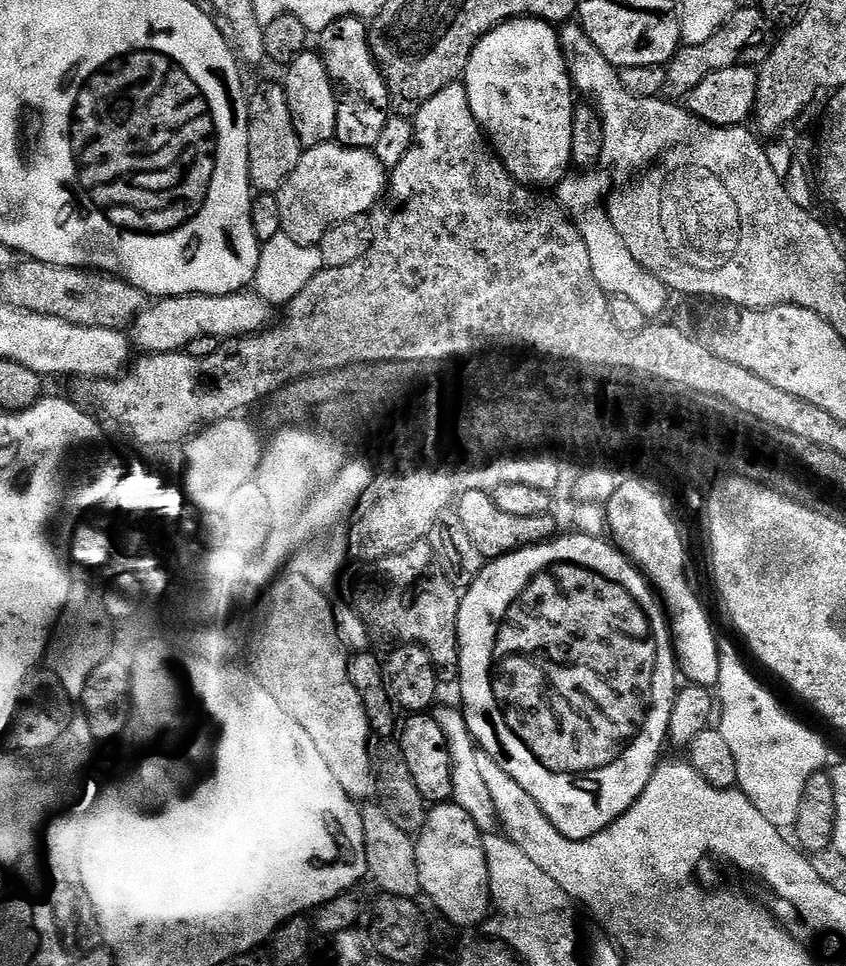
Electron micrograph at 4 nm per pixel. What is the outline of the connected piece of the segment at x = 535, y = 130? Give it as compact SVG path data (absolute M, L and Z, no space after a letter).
M535 18L504 21L504 23L499 24L493 32L487 32L486 35L480 39L478 46L472 51L472 57L468 63L468 69L464 71L462 83L468 90L468 101L470 102L470 110L474 114L474 118L480 123L480 128L484 131L492 151L499 156L500 161L506 166L509 174L513 176L519 184L523 184L525 188L531 188L533 190L544 190L547 184L552 184L551 186L559 185L572 164L572 118L576 115L578 104L577 101L572 101L572 96L574 97L572 79L570 78L568 67L564 61L564 54L560 49L560 37L557 29L549 24L547 20L538 20Z

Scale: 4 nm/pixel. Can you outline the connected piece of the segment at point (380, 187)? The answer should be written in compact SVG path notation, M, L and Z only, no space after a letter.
M333 142L303 149L298 166L294 166L294 174L286 178L276 196L278 210L282 210L283 232L298 244L319 245L323 235L336 224L352 220L356 216L367 217L381 203L389 183L389 169L384 168L375 153L367 148L347 148Z

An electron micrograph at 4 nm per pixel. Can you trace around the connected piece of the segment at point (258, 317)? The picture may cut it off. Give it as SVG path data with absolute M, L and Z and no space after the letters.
M245 290L229 296L166 296L149 303L130 325L130 344L137 353L183 352L198 338L214 338L217 342L254 336L273 323L273 305Z

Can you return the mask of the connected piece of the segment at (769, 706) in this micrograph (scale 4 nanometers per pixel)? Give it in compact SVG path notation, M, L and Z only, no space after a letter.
M727 642L720 646L718 731L722 738L726 738L730 754L734 754L739 791L744 793L766 822L779 830L792 830L803 790L811 776L825 767L823 764L828 760L828 748L818 733L799 724L748 673L735 646Z

